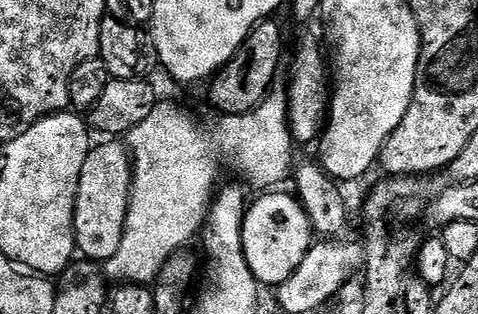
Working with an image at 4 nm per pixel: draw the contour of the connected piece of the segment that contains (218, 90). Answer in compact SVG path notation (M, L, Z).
M269 18L258 24L246 38L246 42L230 58L225 68L221 68L210 81L208 96L214 107L224 116L241 116L256 108L270 90L276 73L281 71L280 59L284 56L284 32L276 25L275 19Z

